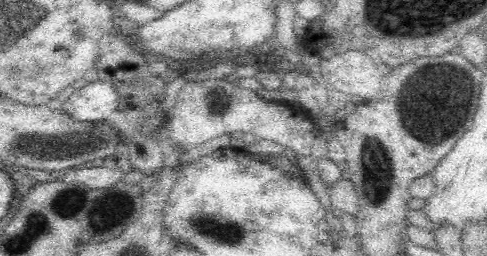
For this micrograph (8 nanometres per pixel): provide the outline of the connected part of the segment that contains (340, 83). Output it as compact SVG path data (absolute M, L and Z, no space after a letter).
M355 50L335 54L330 60L321 59L319 68L322 80L327 80L335 90L363 100L371 100L379 94L386 73L369 56Z

